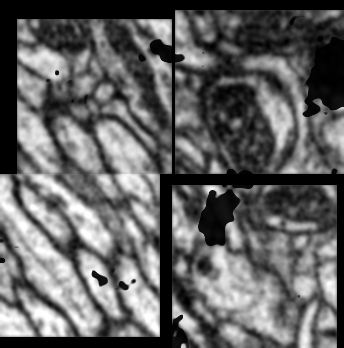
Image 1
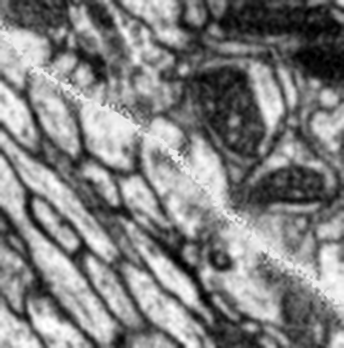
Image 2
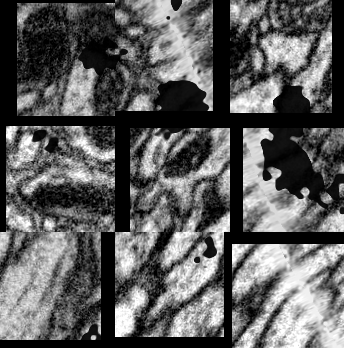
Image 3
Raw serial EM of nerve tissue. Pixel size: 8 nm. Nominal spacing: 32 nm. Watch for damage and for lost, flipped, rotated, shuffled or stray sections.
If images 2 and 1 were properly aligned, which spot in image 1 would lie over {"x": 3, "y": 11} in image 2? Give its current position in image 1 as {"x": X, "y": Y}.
{"x": 30, "y": 30}

